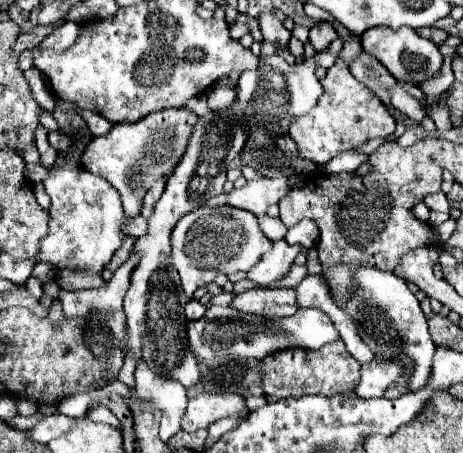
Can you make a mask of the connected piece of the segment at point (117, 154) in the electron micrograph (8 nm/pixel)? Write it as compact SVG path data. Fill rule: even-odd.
M172 107L150 113L148 117L142 117L136 123L114 123L106 135L94 137L88 143L88 151L84 149L82 153L82 165L90 173L108 179L110 185L114 185L120 193L126 213L136 217L140 215L146 191L154 185L158 177L172 173L178 161L182 159L196 121L198 115L194 111L186 107Z

